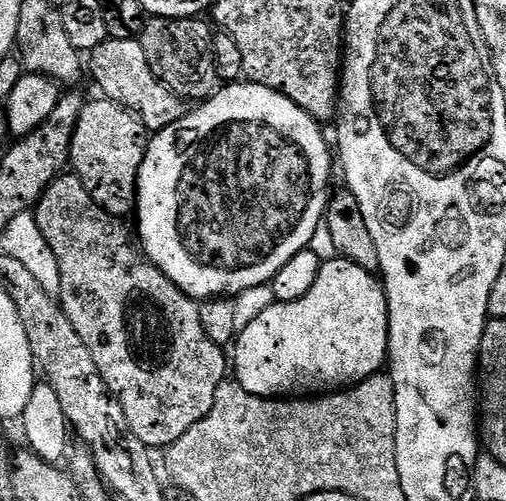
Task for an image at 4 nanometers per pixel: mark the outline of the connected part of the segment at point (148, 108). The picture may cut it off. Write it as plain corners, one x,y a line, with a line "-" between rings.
109,38
101,42
101,46
89,54
89,76
95,79
96,86
103,91
100,93
106,99
127,108
147,127
148,133
154,134
165,126
173,126
173,122
185,114
184,101
155,77
138,39
117,41

